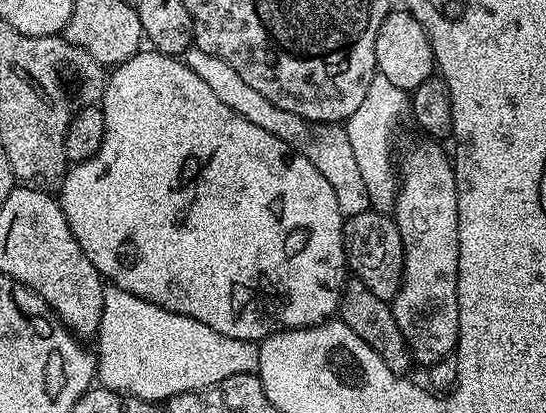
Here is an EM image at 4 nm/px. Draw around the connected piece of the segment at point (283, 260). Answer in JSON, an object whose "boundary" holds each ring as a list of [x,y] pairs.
{"boundary":[[[139,51],[136,55],[129,57],[124,63],[115,65],[109,70],[106,78],[106,90],[100,102],[100,108],[104,115],[104,139],[100,143],[100,151],[96,151],[96,155],[92,155],[88,160],[71,164],[67,168],[66,175],[60,182],[62,194],[57,194],[56,197],[66,216],[68,227],[72,227],[72,235],[76,239],[76,243],[80,243],[84,255],[88,255],[88,259],[92,259],[92,267],[96,267],[96,271],[100,276],[109,282],[113,288],[128,291],[148,303],[156,303],[173,313],[188,315],[192,319],[212,327],[212,331],[220,331],[220,335],[228,335],[232,339],[244,339],[245,341],[261,343],[264,338],[271,337],[271,335],[280,332],[282,329],[305,329],[308,325],[321,325],[322,322],[331,320],[337,314],[338,305],[342,302],[342,291],[345,289],[348,280],[348,266],[346,264],[346,252],[344,251],[344,239],[342,238],[344,218],[340,213],[339,204],[336,203],[336,194],[332,191],[331,184],[324,179],[324,175],[306,158],[305,154],[298,152],[289,143],[281,141],[276,134],[269,133],[262,127],[256,126],[255,123],[250,123],[248,119],[243,115],[237,114],[227,104],[220,103],[219,97],[215,96],[215,92],[208,87],[207,83],[204,83],[199,75],[196,75],[195,71],[192,71],[186,65],[185,60],[170,57],[166,53],[157,51],[146,52]]]}

